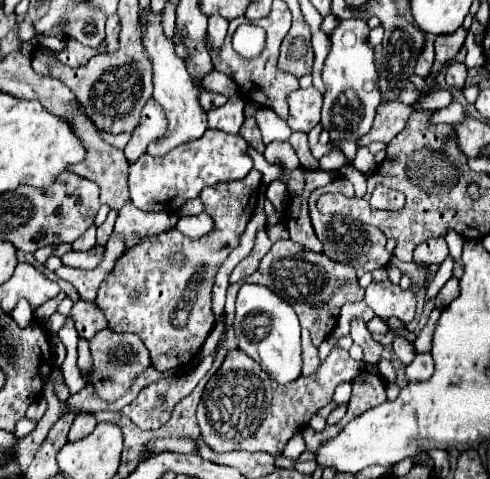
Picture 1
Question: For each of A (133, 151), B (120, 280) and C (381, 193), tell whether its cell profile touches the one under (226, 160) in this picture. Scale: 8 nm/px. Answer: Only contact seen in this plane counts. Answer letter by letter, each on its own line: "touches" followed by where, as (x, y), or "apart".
A: touches (138, 158)
B: touches (225, 181)
C: apart

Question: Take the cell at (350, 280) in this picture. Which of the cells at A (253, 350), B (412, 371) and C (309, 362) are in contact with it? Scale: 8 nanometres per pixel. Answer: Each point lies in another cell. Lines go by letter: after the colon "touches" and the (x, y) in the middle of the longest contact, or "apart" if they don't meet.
A: touches (279, 298)
B: apart
C: touches (310, 337)

